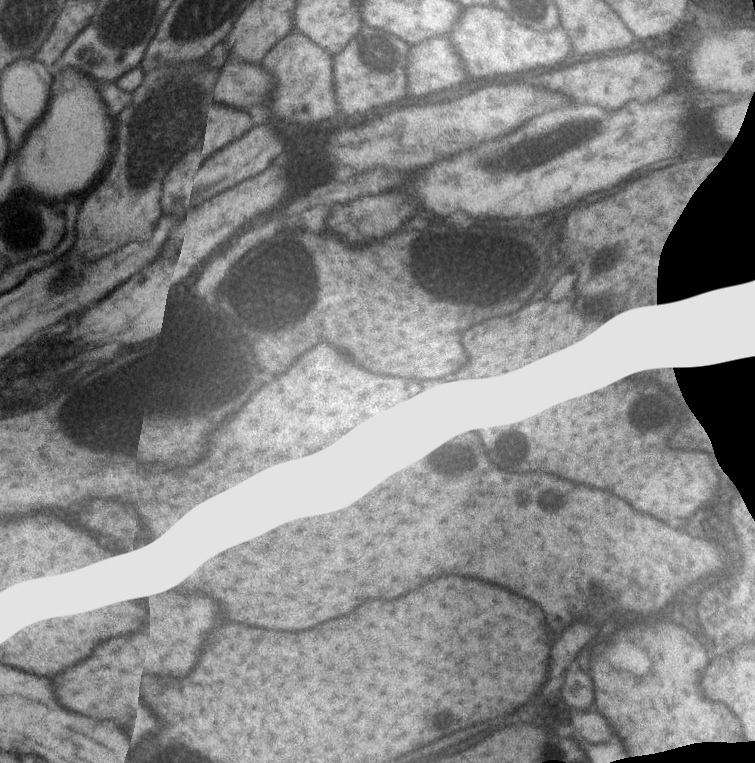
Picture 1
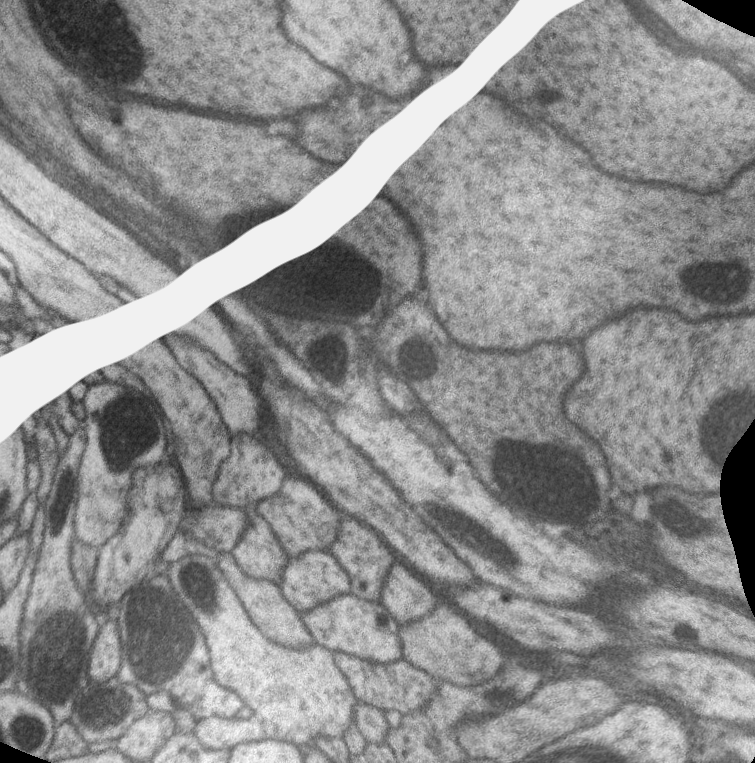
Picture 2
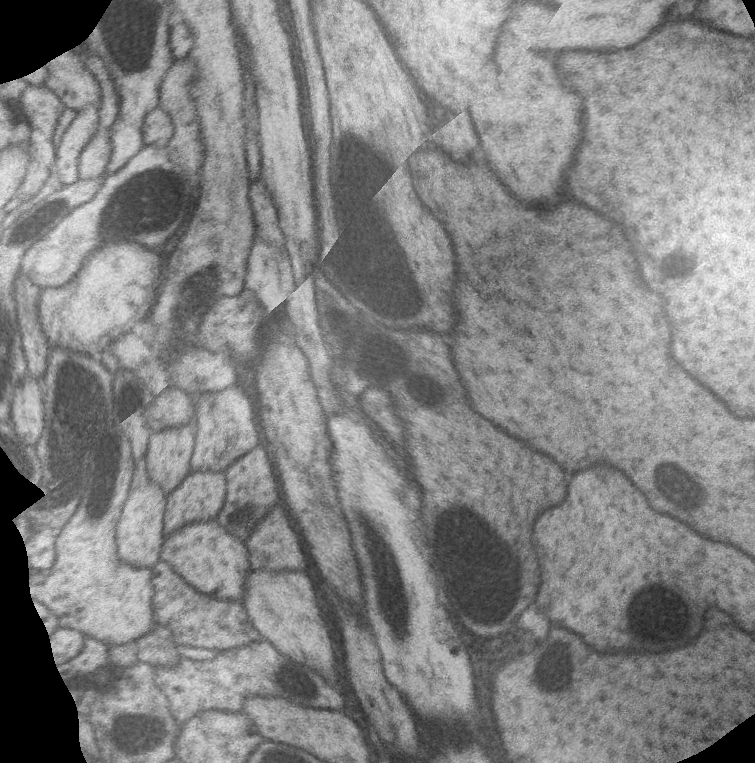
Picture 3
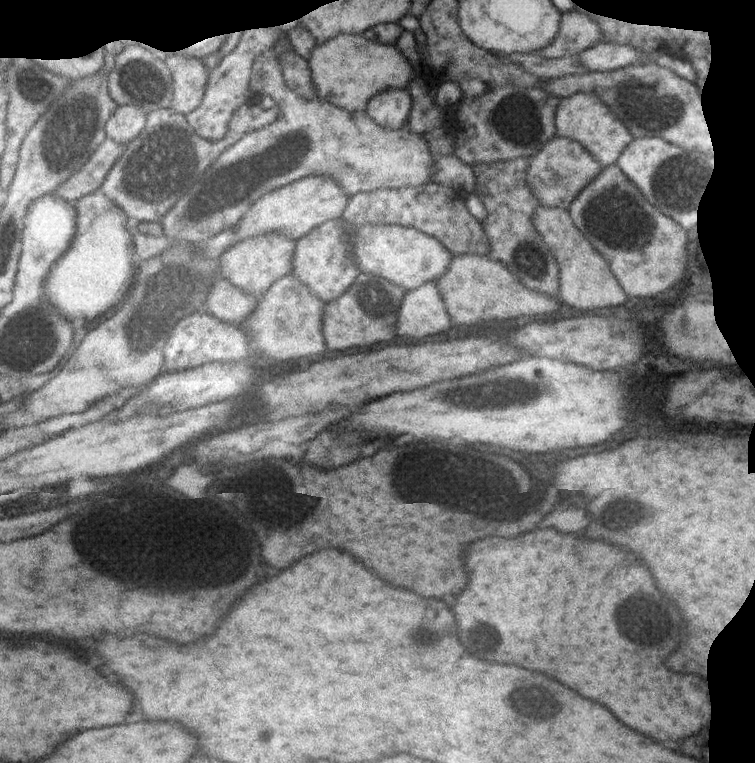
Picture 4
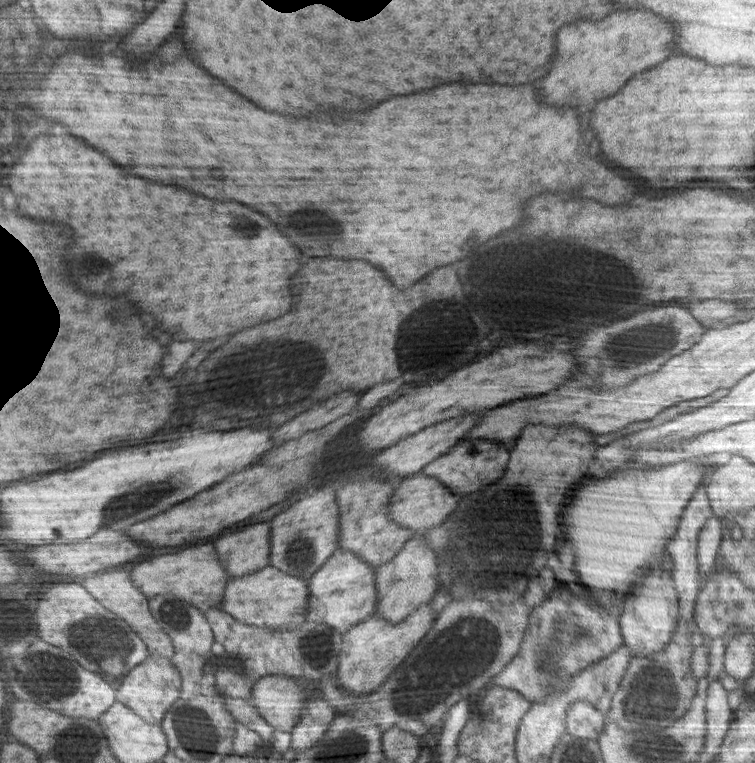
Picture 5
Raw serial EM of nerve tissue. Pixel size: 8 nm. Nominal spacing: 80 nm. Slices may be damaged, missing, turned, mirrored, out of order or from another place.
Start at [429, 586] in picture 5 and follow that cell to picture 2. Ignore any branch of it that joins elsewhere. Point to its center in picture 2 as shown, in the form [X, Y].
[260, 553]

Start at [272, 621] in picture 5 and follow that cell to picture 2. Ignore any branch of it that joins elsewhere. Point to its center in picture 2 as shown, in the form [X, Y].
[355, 624]

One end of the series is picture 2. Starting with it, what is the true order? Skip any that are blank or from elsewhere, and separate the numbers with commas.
2, 3, 4, 1, 5

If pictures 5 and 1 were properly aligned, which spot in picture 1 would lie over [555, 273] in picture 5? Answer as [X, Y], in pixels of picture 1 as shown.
[133, 426]

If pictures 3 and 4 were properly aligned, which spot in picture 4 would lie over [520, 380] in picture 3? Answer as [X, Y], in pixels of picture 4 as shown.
[344, 610]

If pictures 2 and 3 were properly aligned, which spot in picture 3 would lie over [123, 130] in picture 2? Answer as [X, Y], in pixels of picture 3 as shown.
[349, 30]

